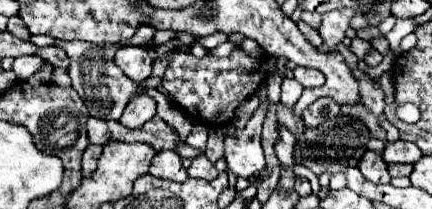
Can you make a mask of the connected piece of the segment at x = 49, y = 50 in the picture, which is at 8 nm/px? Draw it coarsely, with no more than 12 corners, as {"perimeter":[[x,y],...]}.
{"perimeter":[[60,47],[38,51],[54,67],[68,69],[70,57]]}

